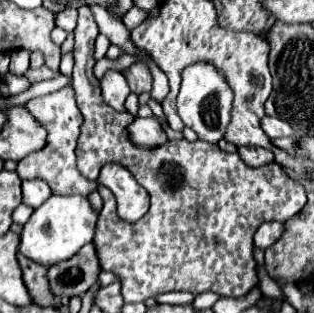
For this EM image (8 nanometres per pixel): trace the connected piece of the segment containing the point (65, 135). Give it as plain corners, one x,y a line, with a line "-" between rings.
67,85
55,93
49,93
45,97
37,97
25,103
25,109
33,115
37,123
41,123
47,131
47,143
43,149
31,153
29,157
21,159
17,165
17,175
21,179
45,179
55,195
83,195
87,197
97,183
85,179
75,163
75,147
79,139
79,127
81,127
81,113
75,101
75,91

